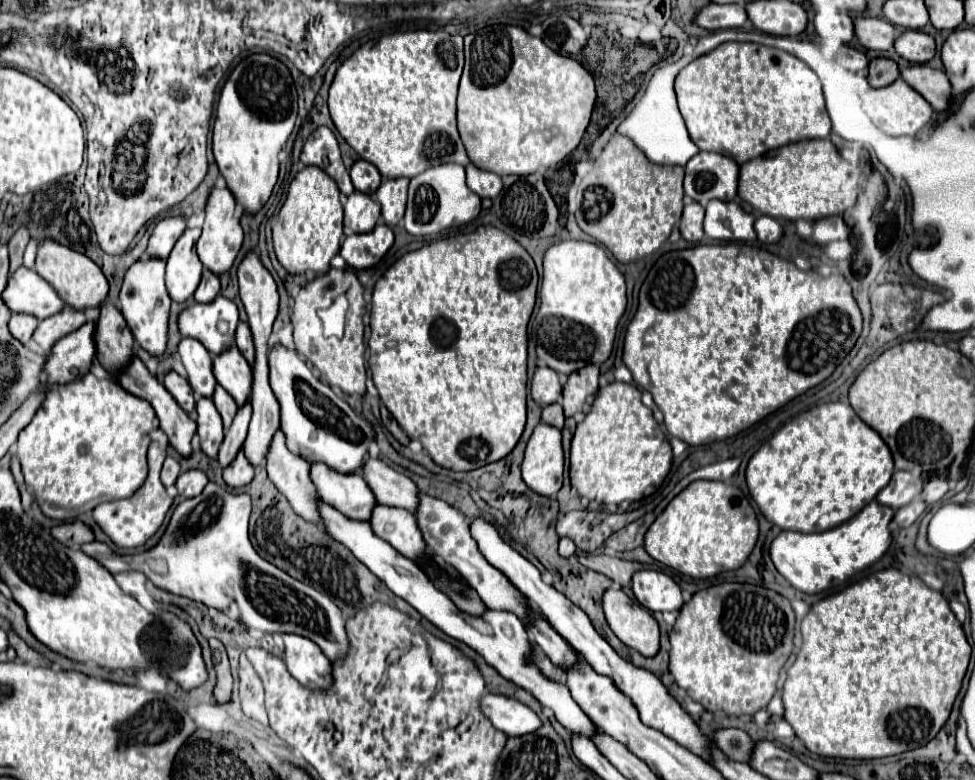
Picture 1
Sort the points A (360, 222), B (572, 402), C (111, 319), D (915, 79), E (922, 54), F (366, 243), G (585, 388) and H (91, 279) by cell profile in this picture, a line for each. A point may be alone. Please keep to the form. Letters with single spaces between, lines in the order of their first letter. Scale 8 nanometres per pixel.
A
B G
C
D
E
F
H

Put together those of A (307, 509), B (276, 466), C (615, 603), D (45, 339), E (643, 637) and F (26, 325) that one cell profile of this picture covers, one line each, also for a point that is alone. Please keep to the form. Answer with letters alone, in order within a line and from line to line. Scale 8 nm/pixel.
A B
C E
D
F

